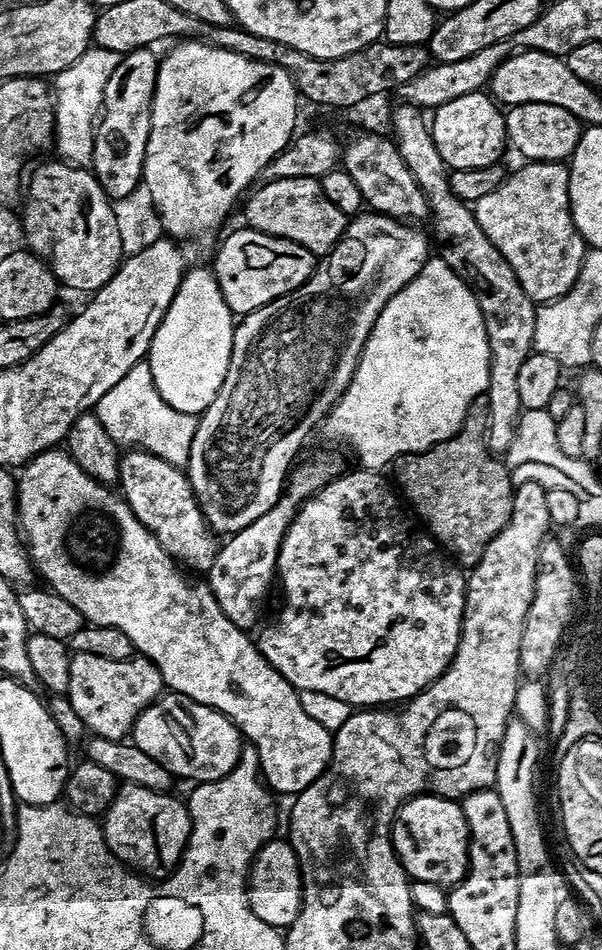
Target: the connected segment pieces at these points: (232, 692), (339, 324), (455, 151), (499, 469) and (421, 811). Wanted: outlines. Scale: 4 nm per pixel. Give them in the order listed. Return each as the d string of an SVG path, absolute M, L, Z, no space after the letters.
M49 450L38 453L33 460L28 461L19 469L16 485L16 507L18 509L18 528L26 541L26 551L39 579L41 576L44 579L41 581L47 587L51 588L53 592L62 594L62 598L66 598L66 602L70 602L82 613L87 623L97 624L98 626L114 626L118 630L122 630L122 634L126 634L126 638L130 638L133 649L139 655L145 656L147 660L153 660L156 663L165 685L171 691L181 692L194 702L202 702L206 706L218 710L226 718L230 718L240 732L241 737L251 747L255 748L260 759L260 775L265 785L273 793L289 792L289 794L295 794L306 790L306 786L310 786L310 782L319 779L328 768L328 763L332 757L333 733L330 728L328 732L327 726L322 721L315 720L304 709L304 704L300 701L302 699L301 693L290 682L286 682L286 678L282 678L282 674L278 674L278 670L274 670L274 666L270 666L270 662L266 662L257 641L253 637L251 640L248 637L251 635L245 629L234 626L234 622L230 622L230 618L226 618L226 614L222 614L222 606L218 606L210 586L203 579L193 578L189 575L181 565L173 560L170 554L166 554L166 550L162 550L162 546L158 546L158 538L154 538L154 534L150 534L150 530L146 530L146 526L142 526L142 522L138 522L138 518L134 518L134 510L130 510L130 506L119 491L113 490L109 485L98 482L90 474L86 474L86 470L82 470L82 466L78 466L78 462L74 462L74 458L69 456L67 451Z
M361 211L349 219L347 226L344 227L344 233L340 235L339 242L335 244L327 256L317 263L316 269L312 271L312 276L305 284L298 286L298 290L294 290L258 310L249 312L236 324L234 338L232 339L230 366L226 370L222 390L218 390L218 398L214 398L214 402L210 402L210 406L205 412L200 413L196 421L194 442L190 442L190 458L186 469L188 481L194 490L194 498L213 532L217 534L240 532L246 526L250 526L250 522L262 518L262 514L266 514L266 510L270 510L270 506L274 506L274 502L278 502L278 498L281 492L284 491L284 485L294 467L294 461L297 459L296 451L303 446L304 439L315 428L317 431L323 425L324 417L328 415L328 411L340 401L342 394L350 386L362 350L370 338L370 330L374 330L374 322L378 322L378 314L382 314L386 302L390 302L390 298L394 298L394 294L398 294L398 290L402 290L402 286L410 283L422 270L422 266L430 255L428 244L430 248L429 233L427 236L420 229L420 226L415 223L395 220L394 217L384 216L380 212Z
M487 91L462 94L462 98L454 98L454 102L446 102L431 113L432 141L449 169L474 170L500 164L508 139L504 117L501 105Z
M481 398L468 407L464 425L456 435L427 448L425 452L405 456L394 464L394 484L402 493L407 507L420 515L419 523L445 553L468 570L482 558L486 546L504 529L506 522L510 522L512 513L514 487L511 474L489 452L487 431L488 402Z
M433 792L411 796L393 815L390 839L395 859L412 880L434 882L451 890L468 873L468 823L463 807L453 797L436 796Z

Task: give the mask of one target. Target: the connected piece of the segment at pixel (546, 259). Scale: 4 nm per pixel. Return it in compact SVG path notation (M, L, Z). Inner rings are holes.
M555 160L528 162L517 172L509 171L490 194L482 194L482 198L474 201L474 211L478 226L482 226L482 234L494 242L498 254L510 262L522 290L533 302L556 300L562 294L569 292L580 273L584 261L586 245L584 239L572 221L572 211L568 201L568 164Z

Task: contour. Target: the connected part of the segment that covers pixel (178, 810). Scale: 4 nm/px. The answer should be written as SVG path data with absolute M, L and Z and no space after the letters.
M121 783L117 787L116 797L112 799L112 805L102 817L102 827L106 846L120 859L121 864L145 878L159 882L171 876L174 869L180 865L180 859L188 847L192 819L188 813L188 805L183 799L175 800L168 792L146 790L146 786Z

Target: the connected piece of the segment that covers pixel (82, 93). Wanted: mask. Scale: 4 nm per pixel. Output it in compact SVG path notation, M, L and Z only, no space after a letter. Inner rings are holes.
M90 46L66 70L55 73L54 103L56 106L56 130L54 148L61 161L77 166L88 166L92 163L96 125L104 106L104 91L114 66L118 66L121 53L114 50L102 50Z

